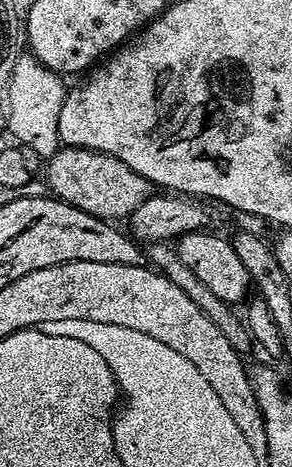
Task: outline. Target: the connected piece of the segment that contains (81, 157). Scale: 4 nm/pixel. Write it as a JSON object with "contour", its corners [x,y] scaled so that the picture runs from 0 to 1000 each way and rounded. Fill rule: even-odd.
{"contour":[[[216,313],[164,340],[164,353],[171,353],[171,400],[185,407],[175,411],[212,430],[353,473],[442,471],[445,458],[521,415],[521,396],[490,375],[466,370],[466,362],[425,353],[425,345],[380,332],[360,332],[353,323],[305,323],[284,315]]]}

